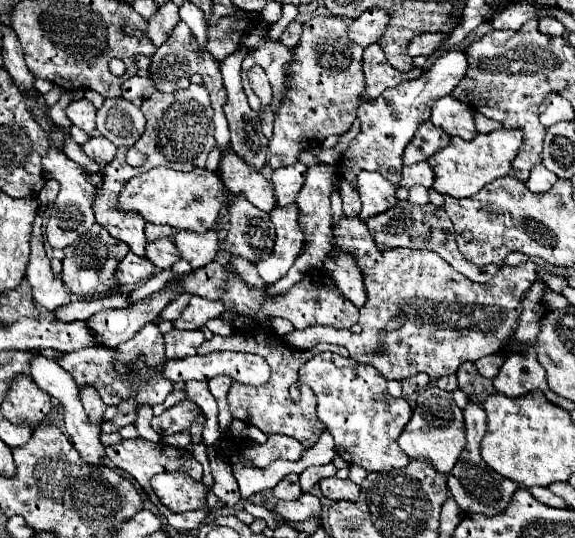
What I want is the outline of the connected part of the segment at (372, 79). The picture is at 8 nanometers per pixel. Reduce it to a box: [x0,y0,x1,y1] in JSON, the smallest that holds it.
[364,43,422,99]

